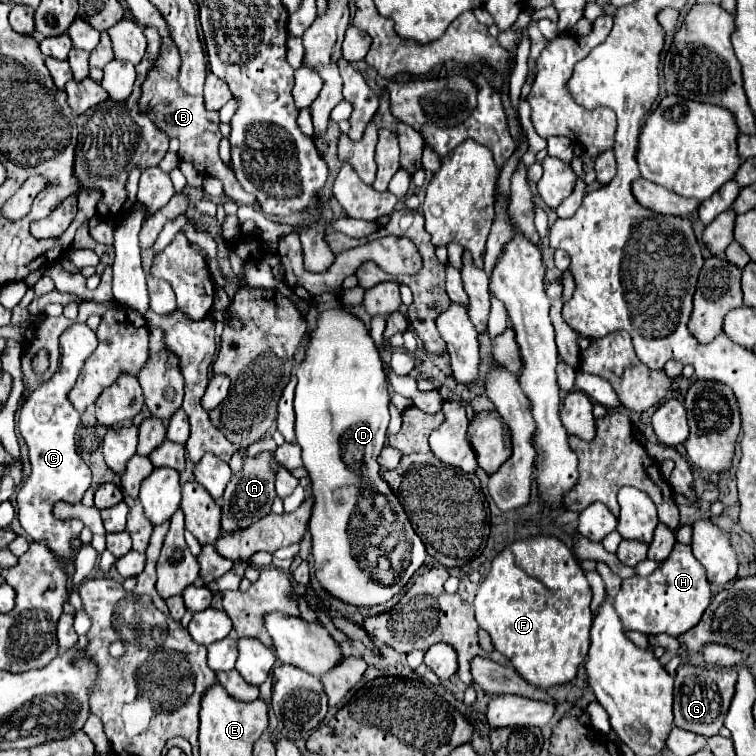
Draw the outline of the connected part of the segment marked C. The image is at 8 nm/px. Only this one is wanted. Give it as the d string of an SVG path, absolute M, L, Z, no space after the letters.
M75 322L69 326L61 338L61 360L59 370L43 382L37 390L31 392L31 396L23 402L19 412L19 432L29 446L29 460L31 460L31 474L21 484L17 494L17 518L23 526L23 530L35 540L47 542L47 548L57 556L57 560L63 564L67 574L75 572L75 556L79 548L73 546L73 540L81 536L83 522L81 520L59 520L53 516L53 506L57 502L69 502L79 504L91 486L91 470L81 460L81 456L75 450L75 430L80 422L80 414L67 400L69 390L73 388L83 362L89 358L89 354L97 348L95 332L87 324Z

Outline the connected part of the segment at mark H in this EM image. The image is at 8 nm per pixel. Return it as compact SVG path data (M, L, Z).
M675 544L673 558L661 562L661 568L651 576L633 576L623 580L619 594L613 600L617 614L621 614L627 630L639 630L643 634L671 634L681 636L701 620L705 608L711 602L711 588L705 576L705 568L691 554L691 546Z

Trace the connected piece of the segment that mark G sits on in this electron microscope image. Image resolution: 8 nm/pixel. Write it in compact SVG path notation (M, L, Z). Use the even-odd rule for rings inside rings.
M691 664L679 666L675 676L675 702L673 702L675 726L705 738L715 736L723 726L725 714L735 694L735 684L737 684L737 670L715 670L715 668L709 670Z

